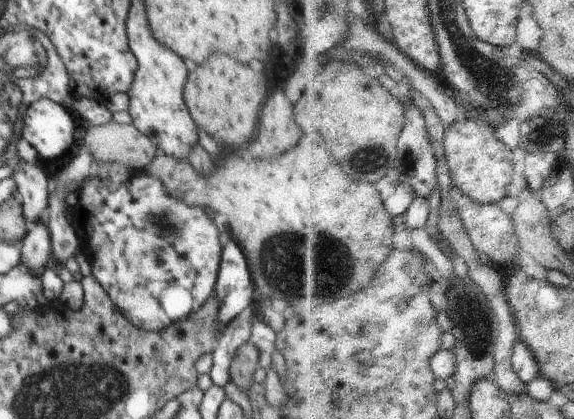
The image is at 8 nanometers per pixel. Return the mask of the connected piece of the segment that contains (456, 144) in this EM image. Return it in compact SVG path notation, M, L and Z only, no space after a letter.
M481 116L480 120L477 120L463 119L463 121L455 122L453 127L446 129L444 143L449 158L450 175L453 184L463 191L463 196L475 199L481 205L496 204L511 193L511 183L513 183L513 177L515 177L514 149L509 148L503 141L497 139L497 129L489 123L485 123L484 117Z

